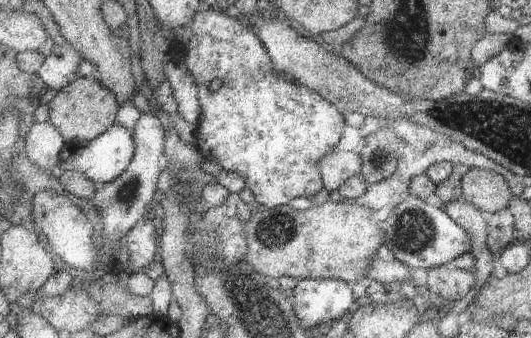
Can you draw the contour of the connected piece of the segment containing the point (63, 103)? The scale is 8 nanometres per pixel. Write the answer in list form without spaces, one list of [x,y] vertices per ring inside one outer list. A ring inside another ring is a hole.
[[[79,77],[72,84],[57,92],[49,104],[49,120],[62,134],[65,143],[93,142],[114,125],[120,110],[116,94],[94,77]]]

